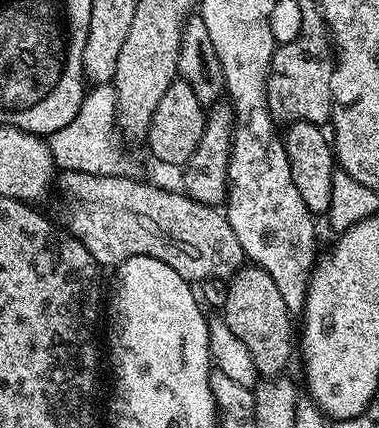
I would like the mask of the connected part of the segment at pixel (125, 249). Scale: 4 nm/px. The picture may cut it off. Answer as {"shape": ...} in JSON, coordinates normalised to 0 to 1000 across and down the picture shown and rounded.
{"shape":[[[161,400],[164,463],[174,470],[172,535],[190,554],[206,556],[222,579],[232,579],[261,624],[309,626],[348,598],[401,598],[412,607],[433,607],[443,626],[464,626],[464,636],[475,636],[475,645],[504,664],[528,664],[551,650],[604,654],[639,629],[652,610],[649,591],[633,579],[633,561],[623,561],[612,523],[578,484],[528,477],[467,442],[425,444],[417,435],[364,423],[361,414],[309,416],[296,409]]]}

